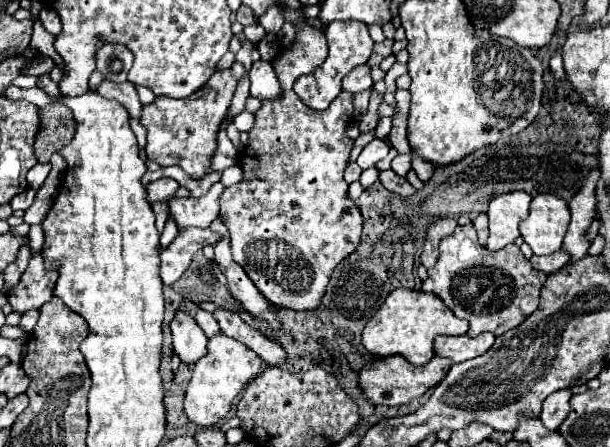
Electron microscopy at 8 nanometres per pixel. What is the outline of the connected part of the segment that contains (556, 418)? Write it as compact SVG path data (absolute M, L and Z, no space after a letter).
M558 390L553 392L542 404L542 422L546 428L555 431L560 428L562 420L566 420L566 416L570 414L570 400L568 396L572 396L570 390Z

